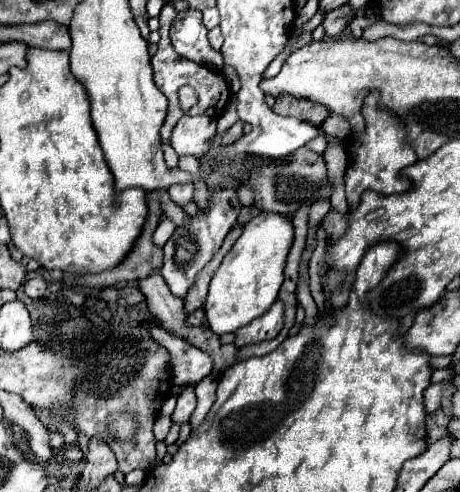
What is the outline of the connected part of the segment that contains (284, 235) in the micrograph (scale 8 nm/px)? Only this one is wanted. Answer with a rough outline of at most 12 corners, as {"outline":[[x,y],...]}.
{"outline":[[260,212],[216,270],[204,304],[222,336],[274,304],[294,242]]}

